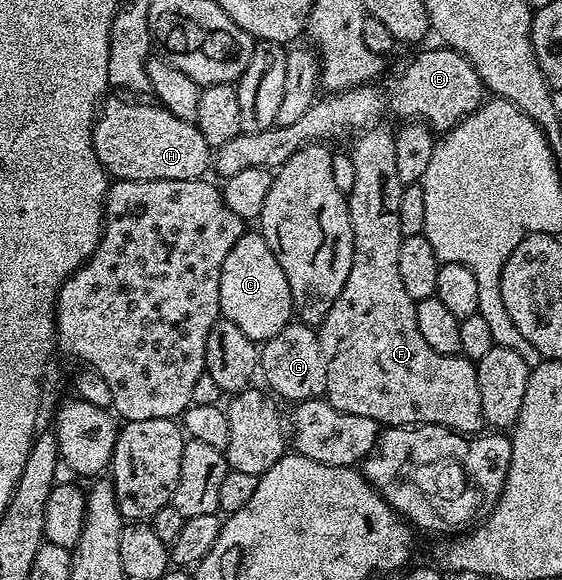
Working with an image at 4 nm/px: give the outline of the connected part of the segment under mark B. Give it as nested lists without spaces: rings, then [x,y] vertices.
[[[437,47],[426,49],[418,53],[402,69],[402,74],[390,85],[390,109],[400,119],[417,119],[419,122],[428,123],[434,131],[445,131],[458,124],[467,113],[476,111],[484,100],[484,86],[480,75],[468,63],[463,53],[454,49]]]

